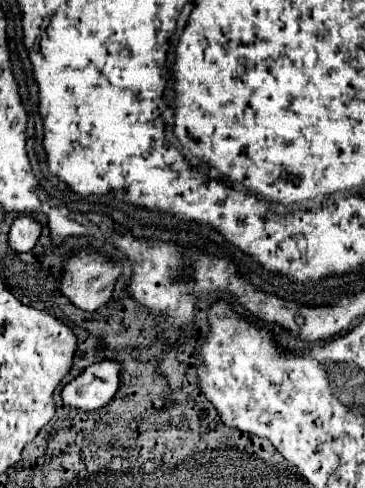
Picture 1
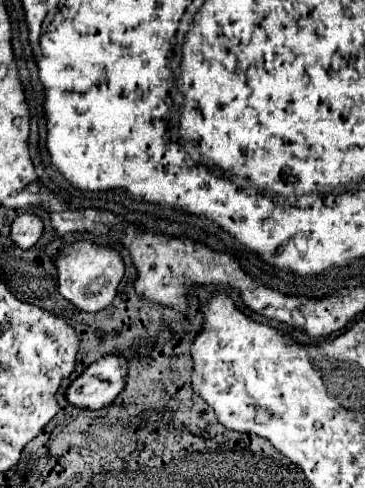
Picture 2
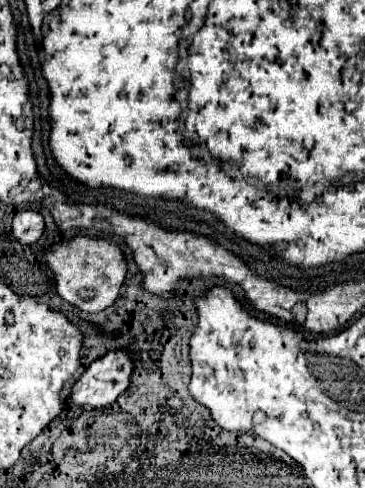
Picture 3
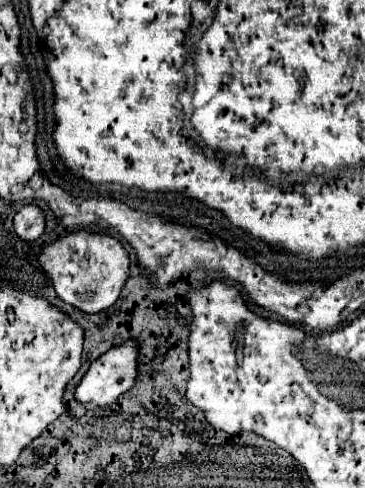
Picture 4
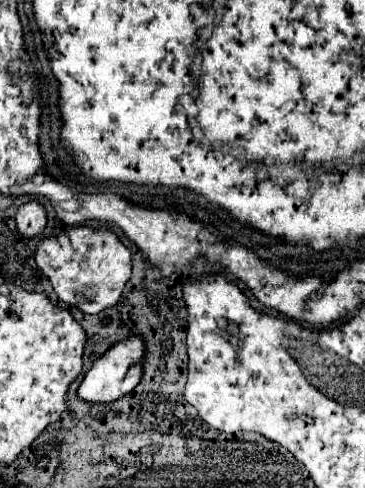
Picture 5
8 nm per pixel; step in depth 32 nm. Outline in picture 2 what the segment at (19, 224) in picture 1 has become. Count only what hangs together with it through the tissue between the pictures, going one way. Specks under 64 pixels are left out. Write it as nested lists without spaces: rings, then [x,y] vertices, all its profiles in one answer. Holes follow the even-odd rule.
[[[20,212],[12,222],[10,236],[16,246],[20,246],[22,250],[28,250],[40,240],[42,230],[44,230],[44,224],[40,216],[30,214],[30,212]]]

